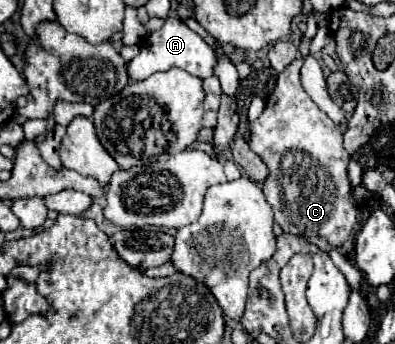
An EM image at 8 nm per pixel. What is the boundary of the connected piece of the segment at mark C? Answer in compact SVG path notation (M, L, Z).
M295 59L279 73L265 111L249 123L249 147L269 167L269 177L261 183L275 223L285 233L299 237L323 237L331 247L343 245L355 225L357 209L349 201L351 183L347 177L349 153L343 147L341 127L335 125L307 95L301 85L303 59Z

